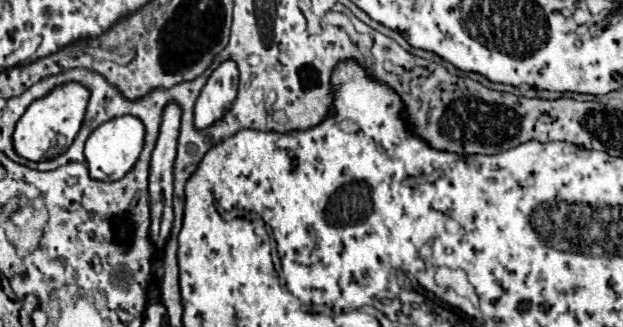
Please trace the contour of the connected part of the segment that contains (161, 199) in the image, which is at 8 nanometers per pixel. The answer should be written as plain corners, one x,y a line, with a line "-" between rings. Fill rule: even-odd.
176,102
166,104
164,114
162,114
162,126
160,126
160,136
158,144
152,152
152,162
150,162
150,208
152,208
152,226
150,226
150,240
158,248
164,246
170,228
172,228
172,164
176,156
176,140
178,140
178,130
180,130
180,106

